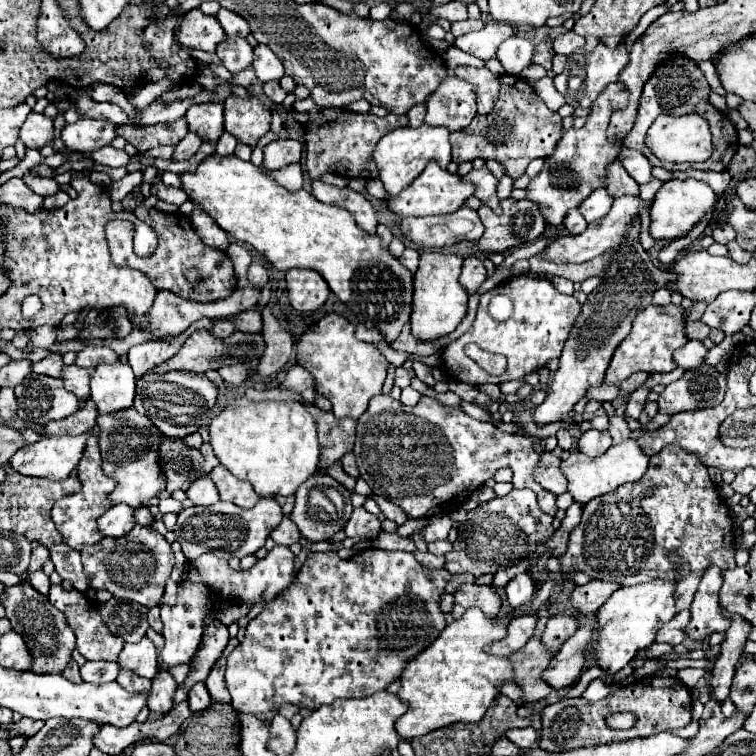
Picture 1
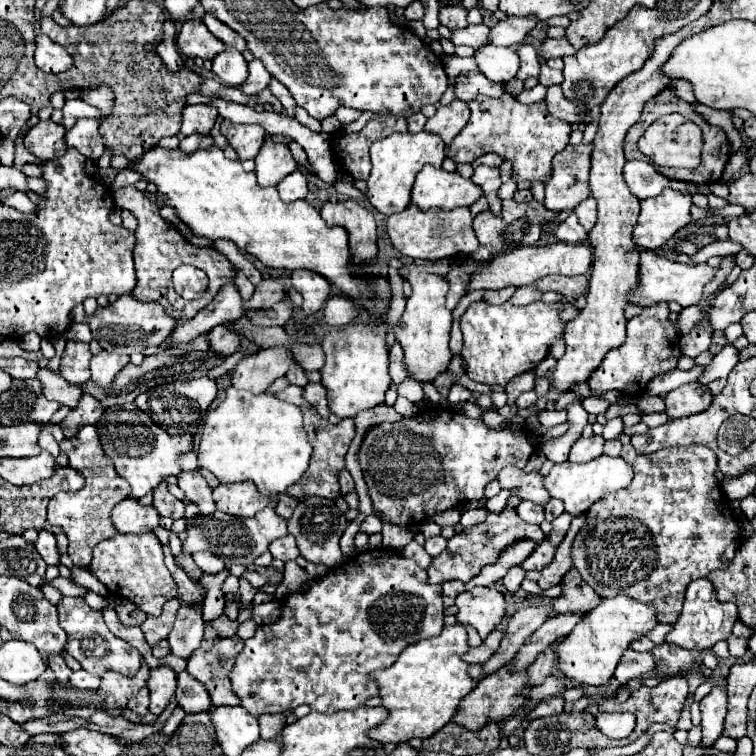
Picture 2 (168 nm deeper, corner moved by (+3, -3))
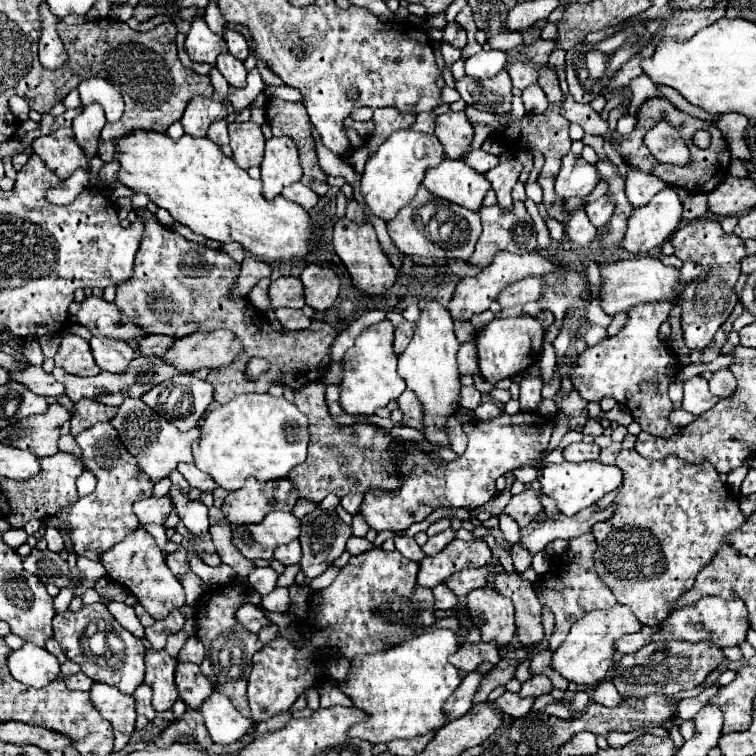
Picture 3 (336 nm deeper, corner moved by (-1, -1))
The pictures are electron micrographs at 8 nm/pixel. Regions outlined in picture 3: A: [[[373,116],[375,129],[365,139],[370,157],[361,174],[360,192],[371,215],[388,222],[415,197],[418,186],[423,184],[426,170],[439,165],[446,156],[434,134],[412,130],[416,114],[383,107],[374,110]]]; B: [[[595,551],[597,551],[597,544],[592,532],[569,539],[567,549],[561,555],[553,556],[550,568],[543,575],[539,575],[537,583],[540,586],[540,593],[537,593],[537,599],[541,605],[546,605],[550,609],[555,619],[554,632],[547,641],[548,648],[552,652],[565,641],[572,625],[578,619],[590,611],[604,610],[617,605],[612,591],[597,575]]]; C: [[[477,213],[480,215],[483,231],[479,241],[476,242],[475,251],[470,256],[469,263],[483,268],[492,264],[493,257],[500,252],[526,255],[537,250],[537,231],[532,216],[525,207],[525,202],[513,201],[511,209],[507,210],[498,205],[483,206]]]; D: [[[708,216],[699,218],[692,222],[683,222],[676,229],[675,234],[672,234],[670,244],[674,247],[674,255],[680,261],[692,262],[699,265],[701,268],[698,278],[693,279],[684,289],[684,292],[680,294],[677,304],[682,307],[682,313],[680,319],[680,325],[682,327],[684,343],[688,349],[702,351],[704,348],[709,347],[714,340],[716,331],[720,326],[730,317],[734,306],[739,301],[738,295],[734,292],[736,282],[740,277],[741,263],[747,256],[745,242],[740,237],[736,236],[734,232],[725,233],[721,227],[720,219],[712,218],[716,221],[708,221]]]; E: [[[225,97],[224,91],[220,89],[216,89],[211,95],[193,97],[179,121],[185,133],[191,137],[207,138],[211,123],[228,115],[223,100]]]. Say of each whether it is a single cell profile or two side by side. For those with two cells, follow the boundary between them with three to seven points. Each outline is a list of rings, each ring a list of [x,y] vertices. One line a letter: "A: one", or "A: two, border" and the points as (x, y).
A: two, border (411, 128), (395, 130), (371, 156)
B: one
C: one
D: one
E: one

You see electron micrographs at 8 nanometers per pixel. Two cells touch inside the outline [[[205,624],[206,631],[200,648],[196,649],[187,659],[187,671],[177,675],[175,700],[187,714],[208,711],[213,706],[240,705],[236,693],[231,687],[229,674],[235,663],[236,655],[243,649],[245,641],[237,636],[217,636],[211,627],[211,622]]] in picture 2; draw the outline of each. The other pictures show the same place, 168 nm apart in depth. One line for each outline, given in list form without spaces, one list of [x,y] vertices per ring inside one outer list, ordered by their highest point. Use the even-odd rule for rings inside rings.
[[[211,622],[205,624],[206,631],[200,648],[196,649],[192,656],[187,659],[187,673],[204,684],[214,707],[238,706],[240,701],[231,687],[229,674],[235,663],[236,655],[243,649],[245,641],[237,636],[217,636],[211,627]]]
[[[184,671],[177,675],[175,700],[187,714],[197,714],[213,707],[210,694],[204,684]]]

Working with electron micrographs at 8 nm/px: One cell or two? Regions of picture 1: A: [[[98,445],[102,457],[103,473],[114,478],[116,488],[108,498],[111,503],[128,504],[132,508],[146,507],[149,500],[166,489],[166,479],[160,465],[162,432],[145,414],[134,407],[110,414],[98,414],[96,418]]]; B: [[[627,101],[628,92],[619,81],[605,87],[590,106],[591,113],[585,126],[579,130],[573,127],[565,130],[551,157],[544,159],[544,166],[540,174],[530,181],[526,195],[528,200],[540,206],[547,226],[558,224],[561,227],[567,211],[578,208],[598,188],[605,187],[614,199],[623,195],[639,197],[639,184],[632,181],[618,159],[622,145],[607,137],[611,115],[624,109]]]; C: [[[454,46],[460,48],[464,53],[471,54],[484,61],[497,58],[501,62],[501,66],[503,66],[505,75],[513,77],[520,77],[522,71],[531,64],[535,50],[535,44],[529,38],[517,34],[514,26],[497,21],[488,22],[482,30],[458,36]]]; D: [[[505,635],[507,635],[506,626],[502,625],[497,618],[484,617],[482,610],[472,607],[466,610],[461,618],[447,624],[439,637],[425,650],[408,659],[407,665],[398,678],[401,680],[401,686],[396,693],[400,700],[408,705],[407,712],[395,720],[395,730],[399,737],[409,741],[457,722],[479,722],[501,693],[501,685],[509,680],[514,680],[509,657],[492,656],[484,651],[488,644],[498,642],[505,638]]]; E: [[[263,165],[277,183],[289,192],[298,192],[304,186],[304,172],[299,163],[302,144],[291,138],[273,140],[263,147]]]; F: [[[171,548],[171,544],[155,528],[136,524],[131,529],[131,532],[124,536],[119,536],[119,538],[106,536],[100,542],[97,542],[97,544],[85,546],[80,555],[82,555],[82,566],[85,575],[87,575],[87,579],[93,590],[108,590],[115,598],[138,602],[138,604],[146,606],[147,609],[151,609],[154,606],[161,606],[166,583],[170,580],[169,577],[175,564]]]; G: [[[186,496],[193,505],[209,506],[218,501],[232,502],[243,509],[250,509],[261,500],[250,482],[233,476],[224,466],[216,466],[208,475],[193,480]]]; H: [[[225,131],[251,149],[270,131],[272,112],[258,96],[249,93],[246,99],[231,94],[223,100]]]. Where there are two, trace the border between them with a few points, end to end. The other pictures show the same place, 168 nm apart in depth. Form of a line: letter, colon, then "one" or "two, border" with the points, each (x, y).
A: one
B: two, border (617, 159), (614, 159), (605, 167), (605, 186)
C: two, border (516, 34), (507, 37), (496, 48), (494, 57)
D: one
E: two, border (298, 163), (291, 163), (281, 168), (267, 171)
F: one
G: two, border (208, 475), (216, 488), (220, 500)
H: one

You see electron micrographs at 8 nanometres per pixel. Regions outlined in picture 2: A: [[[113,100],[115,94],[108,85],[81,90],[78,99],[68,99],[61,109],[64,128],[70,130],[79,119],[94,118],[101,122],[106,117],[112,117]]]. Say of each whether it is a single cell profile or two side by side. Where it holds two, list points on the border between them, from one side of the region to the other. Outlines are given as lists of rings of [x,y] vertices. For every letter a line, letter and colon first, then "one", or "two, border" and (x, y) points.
A: two, border (79, 97), (95, 106), (106, 116)

